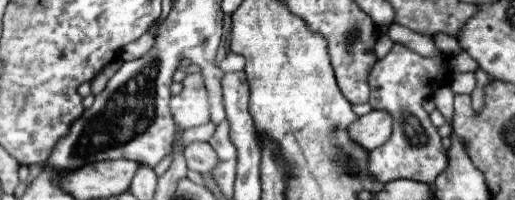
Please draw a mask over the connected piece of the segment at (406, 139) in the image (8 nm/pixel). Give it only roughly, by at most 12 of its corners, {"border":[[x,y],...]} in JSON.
{"border":[[395,44],[369,74],[393,134],[371,150],[381,182],[425,184],[447,150],[421,108],[449,78],[445,56]]}

